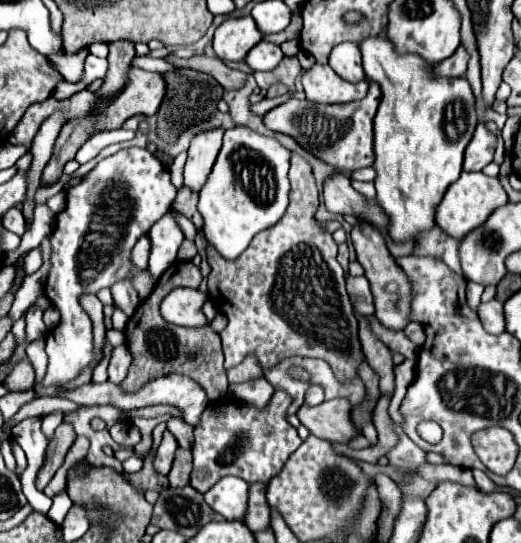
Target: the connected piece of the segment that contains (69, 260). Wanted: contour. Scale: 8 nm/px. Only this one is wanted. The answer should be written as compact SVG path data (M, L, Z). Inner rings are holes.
M125 148L117 154L101 160L91 172L83 176L83 180L71 188L67 188L67 206L63 212L57 214L55 230L49 234L51 242L51 268L45 282L45 296L51 304L59 310L61 320L59 324L45 334L47 342L47 372L41 380L41 386L61 386L73 380L85 366L93 362L93 332L91 332L91 318L79 304L83 294L97 294L103 288L111 288L113 282L121 282L129 278L138 297L144 300L155 286L155 280L149 276L149 270L137 270L129 262L129 254L141 234L149 232L149 228L171 210L177 190L169 180L169 170L147 150L147 148Z

